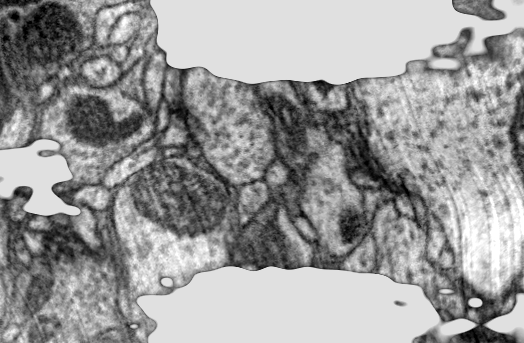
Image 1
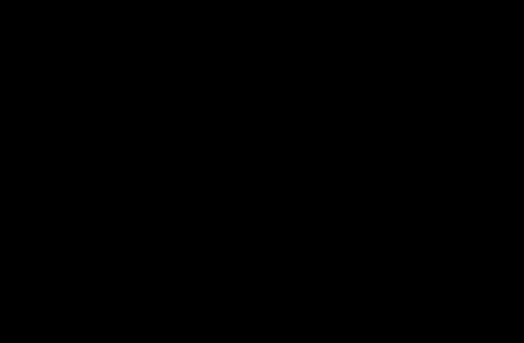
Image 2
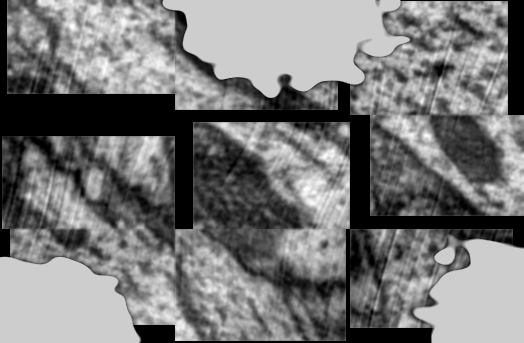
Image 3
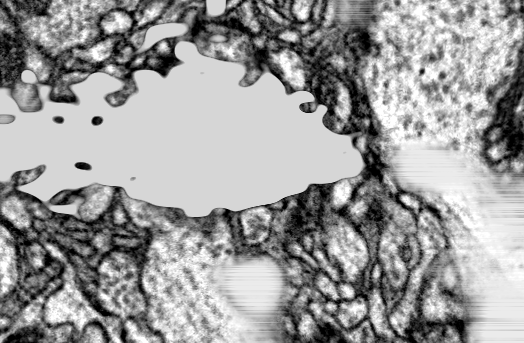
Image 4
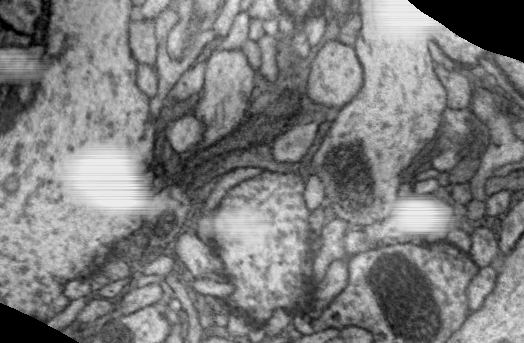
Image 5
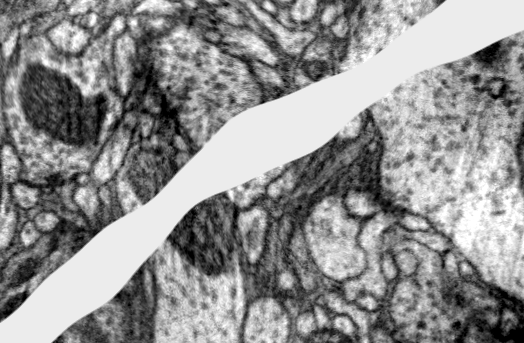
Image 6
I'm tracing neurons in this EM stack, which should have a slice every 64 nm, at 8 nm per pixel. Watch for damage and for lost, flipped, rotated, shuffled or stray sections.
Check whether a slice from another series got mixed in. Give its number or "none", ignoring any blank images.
3

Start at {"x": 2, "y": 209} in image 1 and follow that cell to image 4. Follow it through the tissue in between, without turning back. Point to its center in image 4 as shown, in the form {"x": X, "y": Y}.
{"x": 4, "y": 248}

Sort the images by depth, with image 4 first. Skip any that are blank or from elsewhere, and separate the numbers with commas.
4, 5, 6, 1

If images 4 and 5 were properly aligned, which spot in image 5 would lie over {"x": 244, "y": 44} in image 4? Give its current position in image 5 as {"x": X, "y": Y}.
{"x": 222, "y": 289}

